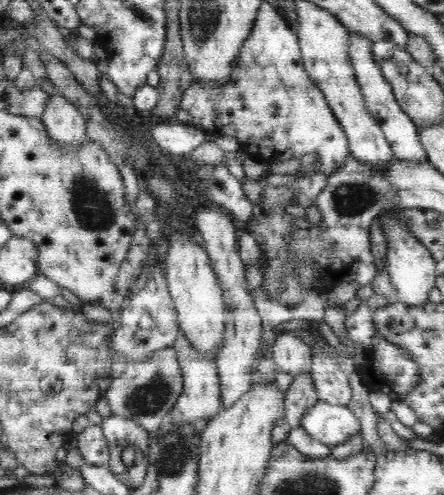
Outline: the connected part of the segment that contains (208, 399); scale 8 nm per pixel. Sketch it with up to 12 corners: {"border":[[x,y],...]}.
{"border":[[178,335],[184,388],[166,420],[210,420],[222,408],[217,361]]}

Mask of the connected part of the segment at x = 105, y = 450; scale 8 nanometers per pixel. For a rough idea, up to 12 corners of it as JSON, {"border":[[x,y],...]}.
{"border":[[88,425],[71,443],[88,465],[106,465],[101,426]]}

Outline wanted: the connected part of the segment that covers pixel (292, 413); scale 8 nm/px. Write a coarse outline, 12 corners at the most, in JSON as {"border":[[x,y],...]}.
{"border":[[311,373],[299,374],[286,393],[286,418],[298,427],[319,401]]}

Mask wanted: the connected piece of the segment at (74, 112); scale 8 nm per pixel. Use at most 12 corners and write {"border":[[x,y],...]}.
{"border":[[59,92],[41,119],[56,142],[88,138],[83,114]]}

